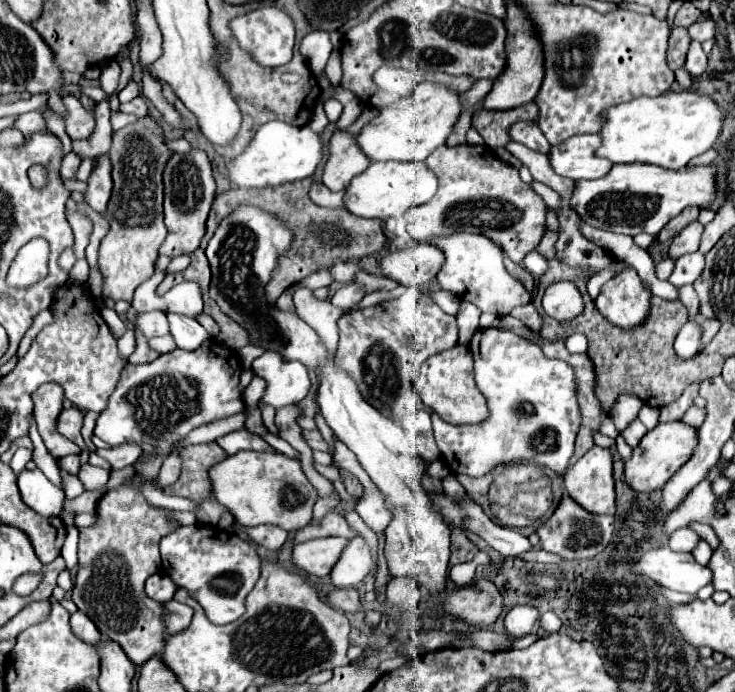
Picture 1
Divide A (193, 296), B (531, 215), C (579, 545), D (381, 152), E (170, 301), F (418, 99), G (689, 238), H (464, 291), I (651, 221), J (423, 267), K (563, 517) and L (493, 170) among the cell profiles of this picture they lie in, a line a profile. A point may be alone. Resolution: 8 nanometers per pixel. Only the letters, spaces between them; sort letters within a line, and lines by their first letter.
A E
B L
C K
D F
G
H
I
J

